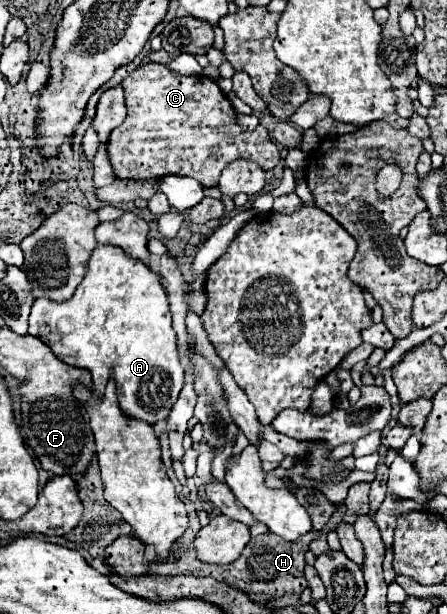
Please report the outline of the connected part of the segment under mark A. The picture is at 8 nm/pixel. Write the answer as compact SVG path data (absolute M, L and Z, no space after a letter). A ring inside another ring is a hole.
M96 246L92 260L88 262L88 274L70 300L55 302L47 298L36 298L30 312L28 334L48 344L50 350L58 358L62 358L62 362L90 370L94 392L98 396L104 394L104 388L112 378L116 382L120 410L128 418L142 420L150 426L168 418L184 386L184 368L178 360L178 344L176 332L172 330L168 294L156 272L152 272L138 260L126 258L126 254L122 254L122 250L118 250L116 246Z

